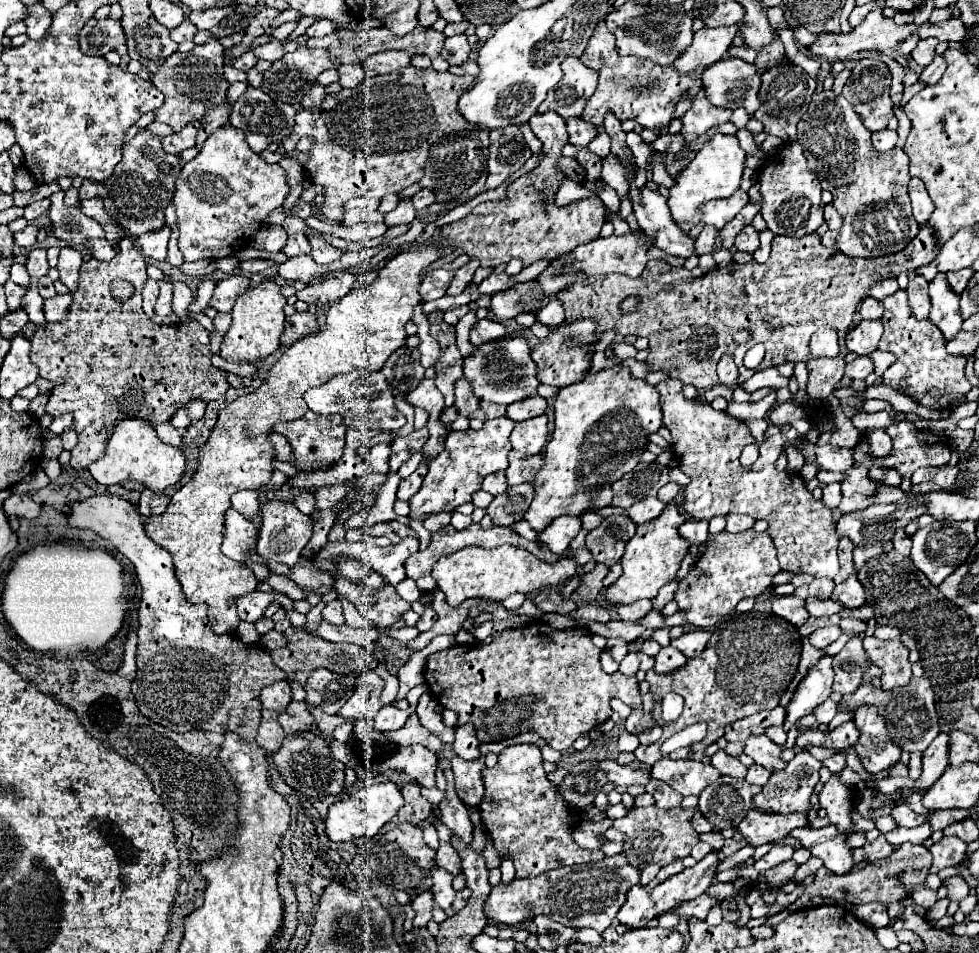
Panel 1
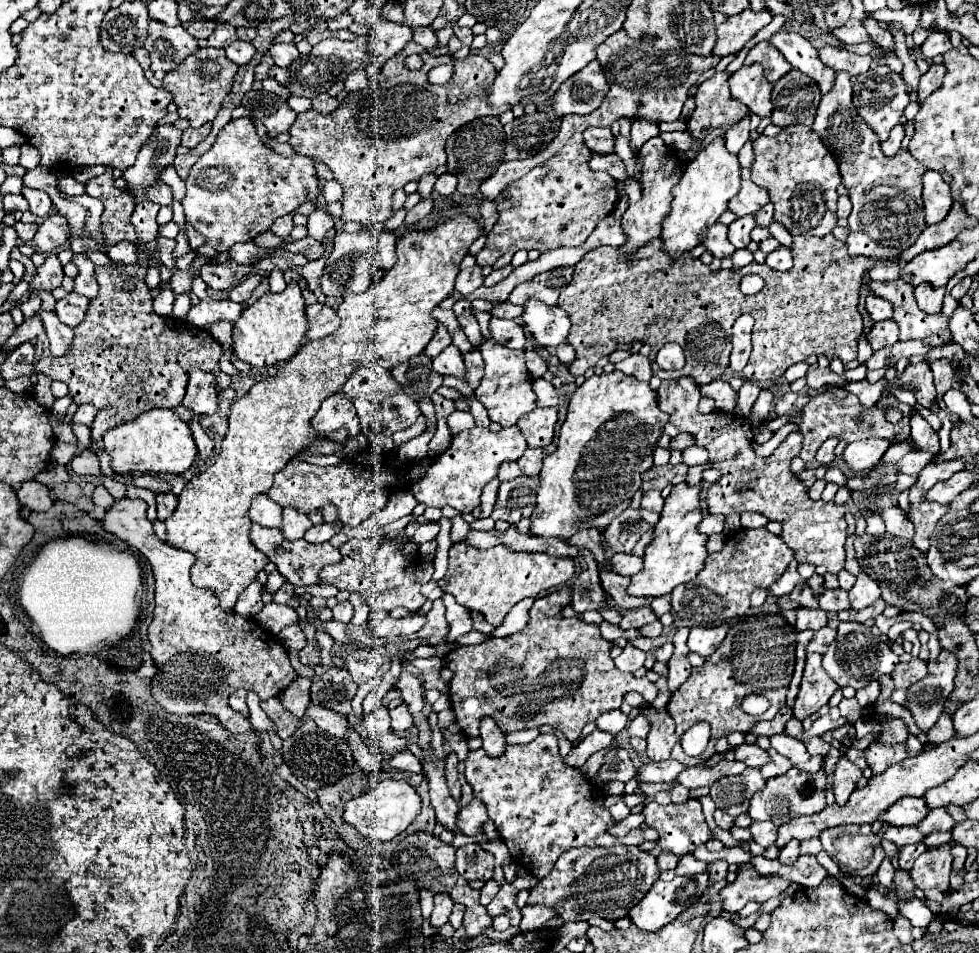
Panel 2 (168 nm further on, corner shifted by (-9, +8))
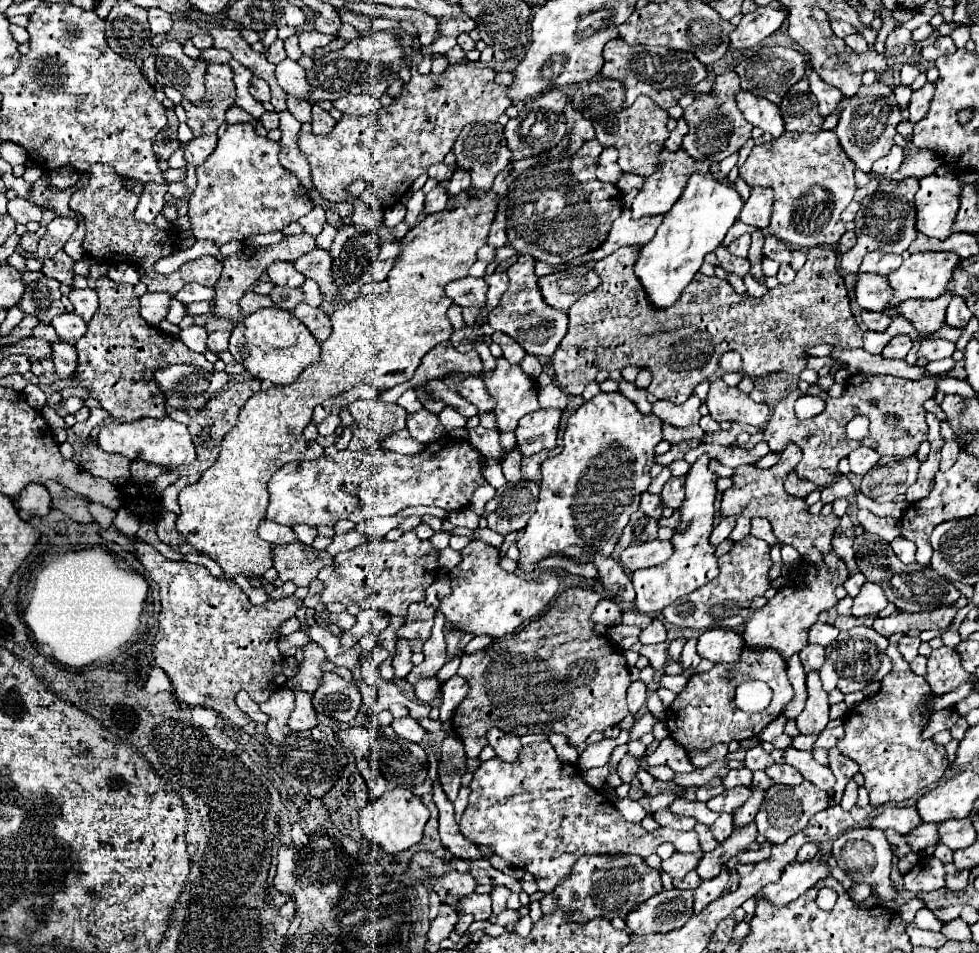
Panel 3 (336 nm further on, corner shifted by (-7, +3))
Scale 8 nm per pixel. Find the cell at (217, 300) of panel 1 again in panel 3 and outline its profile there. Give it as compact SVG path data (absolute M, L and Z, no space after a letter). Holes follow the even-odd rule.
M251 289L239 301L239 307L241 307L243 315L251 315L261 307L271 307L271 305L273 305L273 301L271 301L269 295L259 295L259 293L251 291Z

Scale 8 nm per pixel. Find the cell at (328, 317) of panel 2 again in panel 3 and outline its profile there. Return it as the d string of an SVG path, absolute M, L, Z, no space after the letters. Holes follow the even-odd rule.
M301 303L293 309L295 317L299 317L299 321L303 321L307 325L307 329L313 333L313 337L323 343L325 339L329 339L331 335L331 323L329 323L329 317L317 307L311 307L307 303Z

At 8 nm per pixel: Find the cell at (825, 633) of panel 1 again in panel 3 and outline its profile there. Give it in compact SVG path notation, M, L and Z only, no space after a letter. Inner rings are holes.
M807 645L807 647L799 653L799 659L801 659L805 671L819 671L819 667L825 663L825 647Z

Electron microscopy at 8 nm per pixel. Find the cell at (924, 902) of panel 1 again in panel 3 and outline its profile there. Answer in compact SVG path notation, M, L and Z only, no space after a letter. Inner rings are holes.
M923 857L911 871L905 873L907 891L935 891L945 885L945 865L937 857Z

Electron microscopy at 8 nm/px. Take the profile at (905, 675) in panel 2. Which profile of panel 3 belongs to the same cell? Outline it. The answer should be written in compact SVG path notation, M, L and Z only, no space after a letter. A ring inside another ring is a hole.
M887 649L887 653L891 651L893 655L889 657L895 663L893 671L885 675L879 693L861 703L863 717L859 717L859 705L849 711L843 723L845 737L837 743L837 749L843 755L859 763L871 805L905 801L929 789L931 783L943 777L949 763L945 747L935 745L931 739L921 739L923 725L931 715L923 705L929 699L929 683L925 677L915 675L909 663L895 649Z

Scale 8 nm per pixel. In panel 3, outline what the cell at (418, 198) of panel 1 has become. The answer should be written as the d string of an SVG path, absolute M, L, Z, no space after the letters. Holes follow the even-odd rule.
M457 169L457 171L451 175L451 179L445 183L445 189L447 189L451 195L457 195L457 193L469 189L469 185L471 185L471 177L467 177L467 171Z

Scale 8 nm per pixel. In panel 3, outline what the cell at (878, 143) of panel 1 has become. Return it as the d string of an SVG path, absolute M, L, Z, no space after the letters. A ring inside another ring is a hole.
M893 145L891 151L885 157L881 157L881 159L877 159L873 163L871 171L879 173L879 175L891 175L891 173L895 173L899 169L901 161L903 161L903 149L899 145Z

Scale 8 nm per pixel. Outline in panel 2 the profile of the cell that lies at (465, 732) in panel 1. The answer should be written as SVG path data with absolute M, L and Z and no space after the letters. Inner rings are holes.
M483 718L483 722L481 722L481 740L483 740L483 750L489 756L501 756L507 748L505 734L501 732L501 728L497 726L497 722L493 718Z

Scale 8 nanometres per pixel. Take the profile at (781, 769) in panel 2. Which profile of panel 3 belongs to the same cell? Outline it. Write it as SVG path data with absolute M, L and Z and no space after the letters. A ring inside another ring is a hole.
M775 763L775 765L767 767L765 773L767 773L767 777L773 779L775 783L783 783L783 785L797 785L799 781L803 781L801 773L799 773L795 767L787 765L787 763L781 763L781 765Z

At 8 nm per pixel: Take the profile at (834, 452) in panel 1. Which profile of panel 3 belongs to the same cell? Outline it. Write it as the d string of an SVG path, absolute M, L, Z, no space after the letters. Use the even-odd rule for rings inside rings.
M857 447L855 451L849 453L849 463L851 463L851 473L855 475L865 475L875 463L879 461L879 453L871 447Z

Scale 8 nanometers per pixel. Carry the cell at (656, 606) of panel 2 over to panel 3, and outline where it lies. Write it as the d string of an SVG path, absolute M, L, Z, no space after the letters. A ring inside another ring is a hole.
M653 619L651 625L641 631L639 641L641 641L643 645L651 645L651 643L661 643L661 641L665 641L665 637L667 637L667 629L665 629L663 621Z

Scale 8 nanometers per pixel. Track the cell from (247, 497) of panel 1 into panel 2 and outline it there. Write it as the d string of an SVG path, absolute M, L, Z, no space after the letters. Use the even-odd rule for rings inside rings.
M259 494L253 498L249 516L253 522L265 526L265 528L281 528L281 506L271 502L265 494Z

